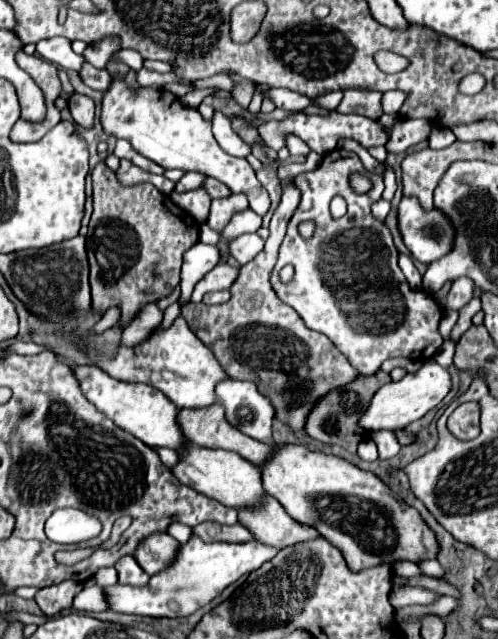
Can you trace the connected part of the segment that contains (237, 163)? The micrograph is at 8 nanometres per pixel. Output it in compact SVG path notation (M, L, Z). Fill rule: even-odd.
M129 71L125 77L117 77L111 81L101 103L101 125L107 135L129 141L137 153L155 161L157 165L165 169L199 171L203 175L215 177L233 193L247 193L249 207L253 211L257 211L259 215L267 213L271 199L257 181L255 171L245 159L233 157L219 147L211 133L211 121L203 119L197 109L185 107L179 97L169 91L141 87L137 83L135 71ZM139 127L143 129L139 131Z

